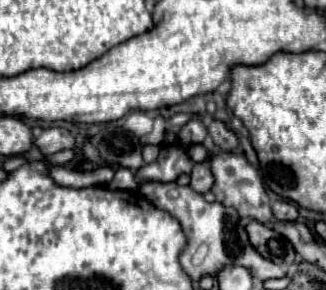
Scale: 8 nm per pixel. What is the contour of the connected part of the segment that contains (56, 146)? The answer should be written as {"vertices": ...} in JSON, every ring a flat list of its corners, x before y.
{"vertices":[[47,128,43,130,37,138,35,138,35,146,43,152,43,154,55,154,59,150,65,148,73,148,75,140,71,136,69,130,65,128]]}

